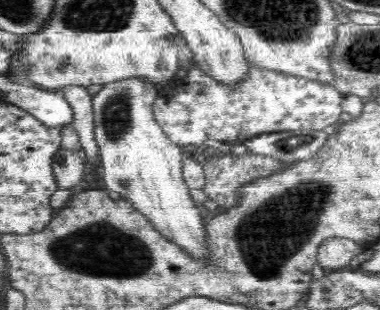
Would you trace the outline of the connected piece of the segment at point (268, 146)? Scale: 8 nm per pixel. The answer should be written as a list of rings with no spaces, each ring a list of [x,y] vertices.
[[[323,130],[273,132],[246,139],[248,152],[269,156],[287,163],[315,157],[328,140]]]

